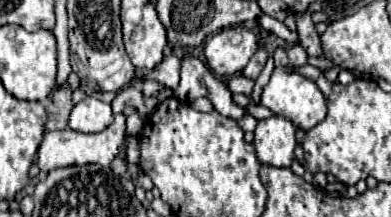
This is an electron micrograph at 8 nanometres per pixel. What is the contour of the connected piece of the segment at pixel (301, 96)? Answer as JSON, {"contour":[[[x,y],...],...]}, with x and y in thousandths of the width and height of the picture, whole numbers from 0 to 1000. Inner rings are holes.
{"contour":[[[724,221],[703,230],[698,267],[703,267],[703,323],[698,323],[698,341],[693,341],[688,387],[673,406],[668,479],[673,479],[678,498],[698,507],[703,525],[739,544],[749,571],[770,581],[775,599],[801,590],[801,581],[816,571],[816,562],[831,544],[831,525],[836,525],[836,470],[831,470],[826,424],[816,415],[816,396],[811,396],[801,369],[790,369],[790,359],[770,350],[765,332],[744,323],[744,286],[739,286],[739,267],[734,267],[734,249],[729,249]]]}

